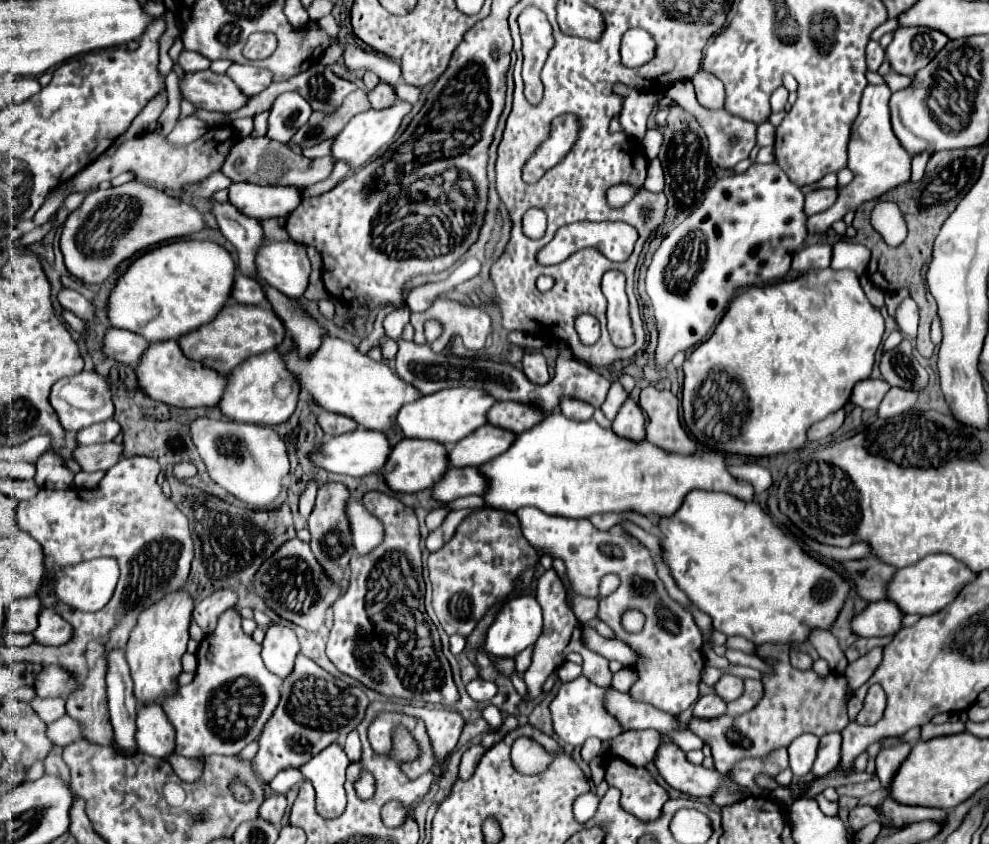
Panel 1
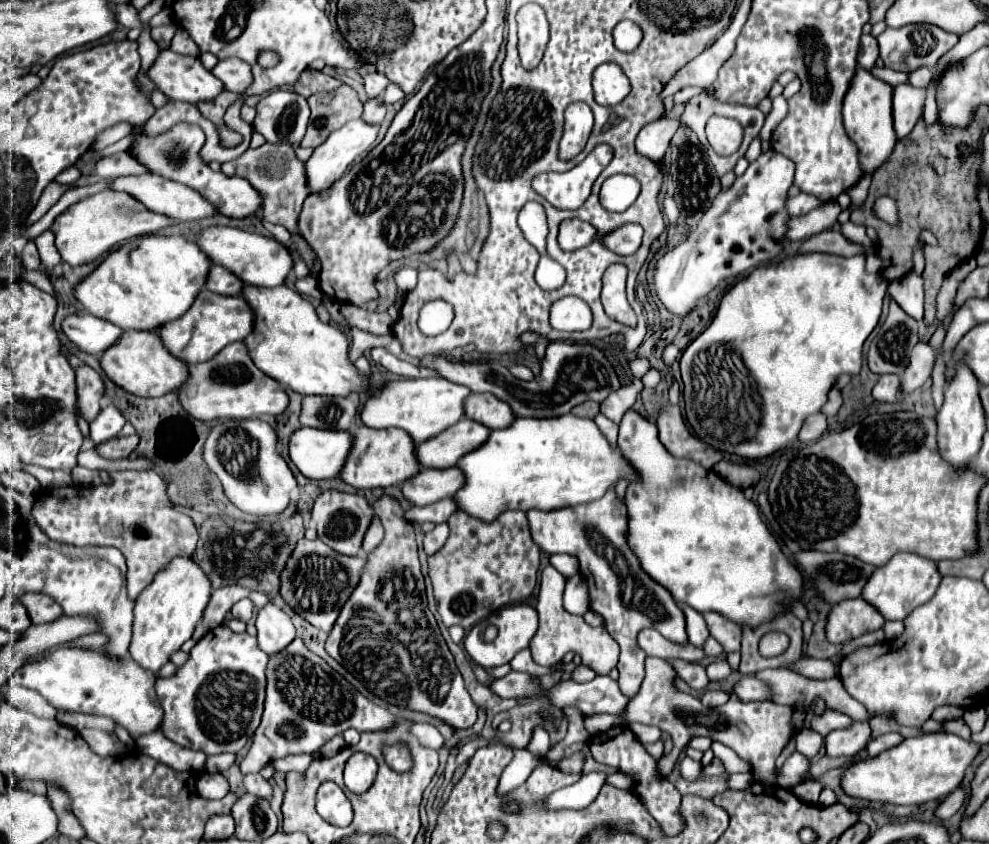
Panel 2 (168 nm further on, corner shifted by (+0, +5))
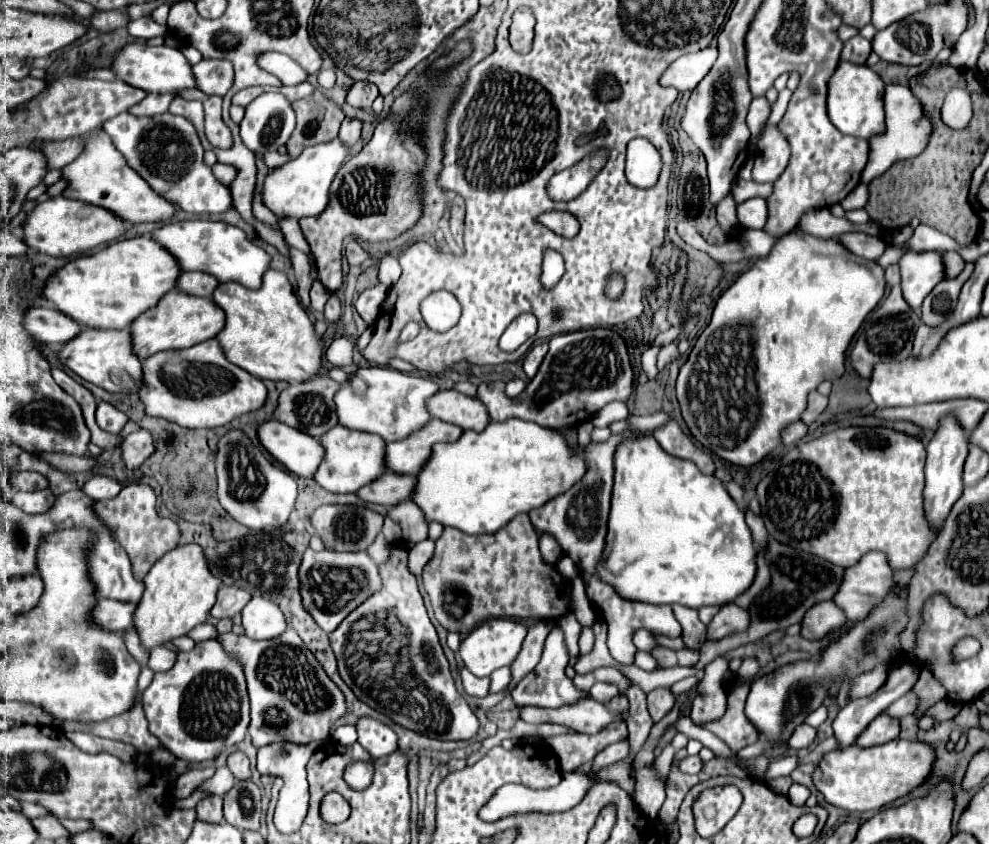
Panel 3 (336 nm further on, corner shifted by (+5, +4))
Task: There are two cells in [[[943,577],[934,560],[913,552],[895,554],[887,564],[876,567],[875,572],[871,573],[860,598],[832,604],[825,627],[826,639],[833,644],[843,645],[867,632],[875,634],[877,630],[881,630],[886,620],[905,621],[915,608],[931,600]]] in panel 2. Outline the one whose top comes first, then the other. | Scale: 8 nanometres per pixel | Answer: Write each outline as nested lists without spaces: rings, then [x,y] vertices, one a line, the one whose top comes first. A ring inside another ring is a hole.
[[[900,552],[891,557],[887,564],[876,567],[875,572],[871,573],[871,577],[863,587],[861,597],[868,604],[875,606],[883,614],[884,619],[905,621],[905,618],[915,611],[915,608],[931,600],[943,577],[934,560],[913,552]]]
[[[864,598],[842,600],[832,604],[825,632],[826,639],[833,644],[844,644],[869,632],[881,630],[886,619],[883,614]]]

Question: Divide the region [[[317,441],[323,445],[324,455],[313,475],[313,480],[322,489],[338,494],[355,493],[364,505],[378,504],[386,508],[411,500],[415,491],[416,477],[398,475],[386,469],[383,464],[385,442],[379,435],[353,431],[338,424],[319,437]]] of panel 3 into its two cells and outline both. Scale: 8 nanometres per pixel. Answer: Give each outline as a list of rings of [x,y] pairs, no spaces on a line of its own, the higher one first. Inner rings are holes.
[[[338,424],[319,437],[317,441],[323,445],[324,455],[313,475],[313,480],[330,493],[356,494],[358,489],[369,485],[387,470],[383,464],[385,442],[379,435],[353,431]]]
[[[386,470],[381,477],[358,489],[355,495],[364,505],[378,504],[390,508],[398,506],[402,501],[411,500],[415,486],[414,475],[398,475]]]

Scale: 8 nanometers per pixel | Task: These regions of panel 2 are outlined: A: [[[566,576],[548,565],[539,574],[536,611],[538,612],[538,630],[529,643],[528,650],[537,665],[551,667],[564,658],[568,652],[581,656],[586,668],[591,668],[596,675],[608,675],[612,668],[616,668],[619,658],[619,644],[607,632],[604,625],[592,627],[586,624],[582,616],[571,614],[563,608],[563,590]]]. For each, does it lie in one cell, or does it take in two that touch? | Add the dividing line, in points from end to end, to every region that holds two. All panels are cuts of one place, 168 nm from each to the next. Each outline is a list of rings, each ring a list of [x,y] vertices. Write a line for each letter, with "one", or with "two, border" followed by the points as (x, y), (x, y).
A: one

